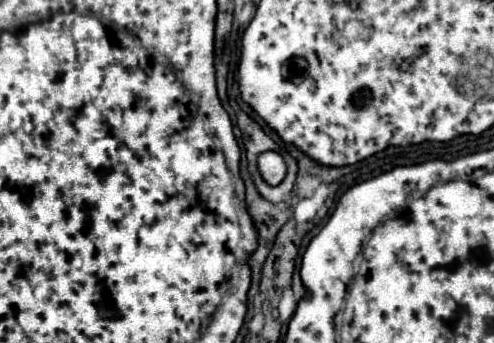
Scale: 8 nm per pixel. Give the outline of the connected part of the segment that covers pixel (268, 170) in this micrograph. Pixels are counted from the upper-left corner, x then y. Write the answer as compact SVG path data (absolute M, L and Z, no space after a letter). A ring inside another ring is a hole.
M266 151L258 155L258 171L268 185L278 185L286 175L286 163L278 153Z

